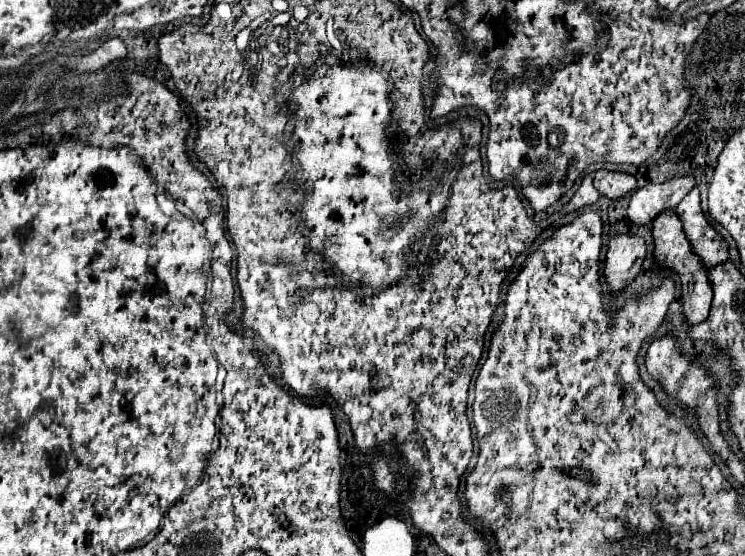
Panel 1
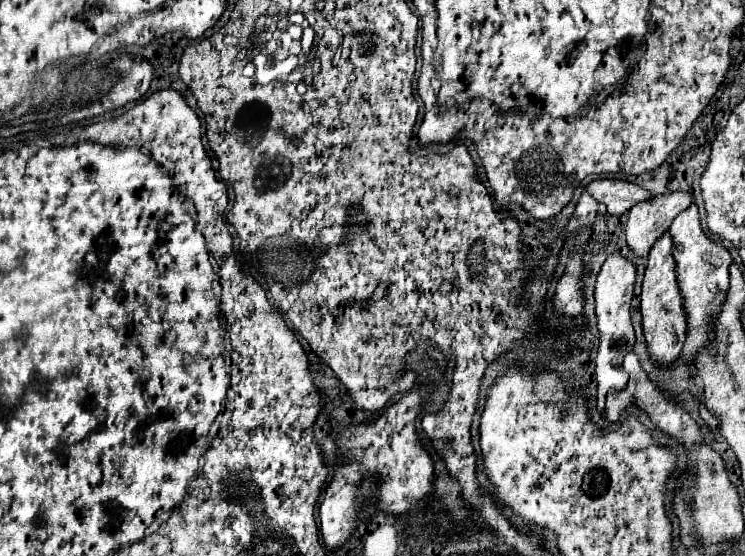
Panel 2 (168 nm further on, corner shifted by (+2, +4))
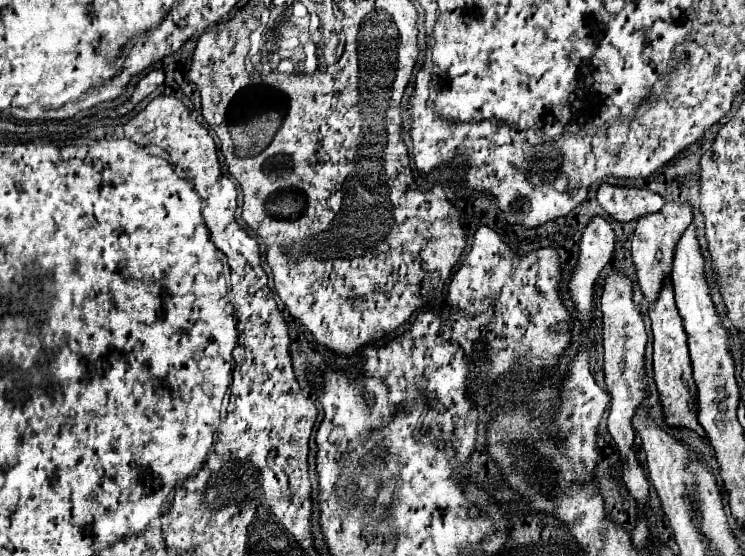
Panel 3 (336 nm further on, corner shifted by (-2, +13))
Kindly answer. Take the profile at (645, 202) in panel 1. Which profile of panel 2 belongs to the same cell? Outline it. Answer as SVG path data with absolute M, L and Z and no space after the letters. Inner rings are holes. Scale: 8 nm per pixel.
M676 191L676 193L666 193L666 195L658 195L652 201L644 201L636 207L632 207L632 211L628 213L628 221L626 221L626 241L628 247L642 259L648 259L648 253L652 249L652 245L670 229L672 221L684 211L688 209L688 205L692 205L692 195L686 191Z

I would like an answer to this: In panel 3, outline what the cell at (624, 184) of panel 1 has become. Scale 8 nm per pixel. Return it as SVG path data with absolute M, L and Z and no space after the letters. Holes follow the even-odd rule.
M602 184L598 188L598 202L614 220L630 222L644 214L658 212L666 200L656 192L650 192L648 188Z

